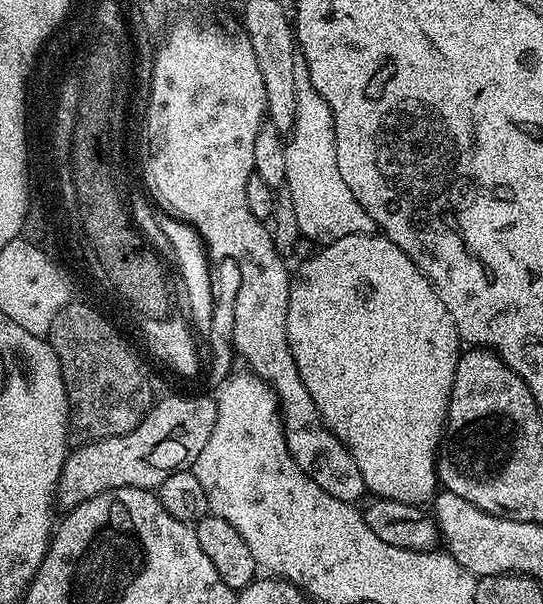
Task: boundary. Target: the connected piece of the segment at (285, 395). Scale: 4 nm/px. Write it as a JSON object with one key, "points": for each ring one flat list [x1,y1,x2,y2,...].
{"points":[[178,20,166,32,166,41,162,45,158,44,156,51,153,53,153,76,151,78,150,102,146,108,144,121,144,132,146,130,146,144,150,147,150,157,146,160,146,180,150,183,150,188,154,191,153,199,158,199,157,207,163,213,170,213,178,220,190,224,202,237,202,241,208,249,209,255,214,258,226,257,234,259,237,266,240,266,240,288,236,294,235,316,234,316,234,351,239,357,246,359,245,366,251,373,263,380,278,398,278,407,282,413,282,429,286,435,286,445,288,454,320,486,320,490,328,490,332,498,340,498,344,502,354,504,362,495,367,495,368,489,352,454,339,440,334,437,334,433,327,428,326,423,322,420,322,415,316,410,304,382,298,377,296,362,292,358,292,350,288,346,288,334,286,333,286,315,288,314,288,298,290,297,290,282,292,279,291,269,286,269,286,264,282,261,282,256,278,253,278,248,274,245,274,240,270,237,270,232,266,229,267,225,263,221,257,220,248,210,248,201,244,194,244,186,248,178,254,175,254,163,252,162,252,149,256,146,256,134,261,130,264,117,267,115,266,95,264,94,264,78,260,78,260,70,256,66,256,54,252,54,252,42,241,31,226,32,222,24,209,24,206,20]]}

